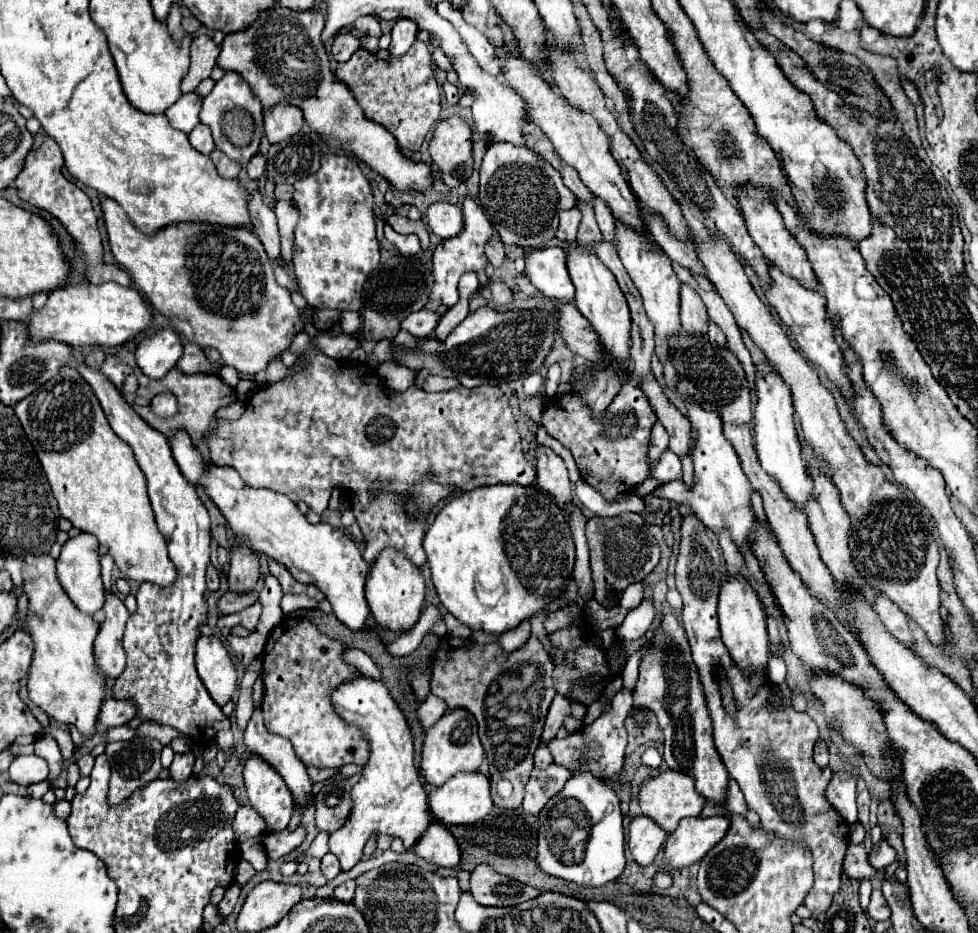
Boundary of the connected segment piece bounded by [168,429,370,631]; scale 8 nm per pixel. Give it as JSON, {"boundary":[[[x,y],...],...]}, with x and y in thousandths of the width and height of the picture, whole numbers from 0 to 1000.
{"boundary":[[[180,460],[172,475],[186,509],[196,520],[204,520],[209,524],[209,528],[219,537],[219,541],[225,546],[225,550],[229,552],[237,569],[247,578],[247,582],[258,582],[262,591],[290,606],[303,623],[323,627],[337,644],[342,659],[354,672],[362,676],[374,674],[374,666],[378,659],[376,646],[372,642],[376,606],[372,603],[368,588],[356,573],[335,561],[315,561],[313,554],[305,548],[303,539],[292,531],[268,522],[260,524],[245,513],[243,505],[211,496],[188,460]]]}

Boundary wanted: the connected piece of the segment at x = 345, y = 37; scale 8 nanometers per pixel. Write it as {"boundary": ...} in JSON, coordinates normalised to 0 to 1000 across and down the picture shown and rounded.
{"boundary":[[[350,35],[350,38],[342,40],[337,57],[344,65],[356,65],[358,59],[366,53],[368,53],[368,42],[364,42],[360,35]]]}

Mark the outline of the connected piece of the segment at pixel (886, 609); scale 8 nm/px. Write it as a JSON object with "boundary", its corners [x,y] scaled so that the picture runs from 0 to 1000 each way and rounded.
{"boundary":[[[900,638],[896,642],[896,646],[892,648],[892,653],[898,657],[900,666],[908,672],[908,676],[918,687],[922,687],[928,693],[935,693],[935,683],[933,683],[933,678],[928,674],[928,661],[918,653],[918,648],[912,642],[908,642],[906,638]]]}

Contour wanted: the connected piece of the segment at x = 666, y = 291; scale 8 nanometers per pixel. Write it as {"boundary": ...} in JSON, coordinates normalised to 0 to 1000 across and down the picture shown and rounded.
{"boundary":[[[628,235],[628,260],[630,260],[630,269],[634,280],[638,282],[642,295],[646,297],[648,305],[652,308],[656,323],[658,323],[658,331],[665,340],[665,344],[671,350],[671,380],[675,383],[675,389],[679,391],[679,406],[683,411],[683,415],[687,419],[691,419],[691,398],[687,393],[685,387],[685,372],[681,361],[687,359],[689,355],[695,353],[695,331],[693,331],[693,314],[695,314],[695,299],[691,297],[687,284],[685,284],[685,275],[681,273],[681,269],[667,258],[658,248],[652,248],[640,239],[636,239],[634,235]]]}

